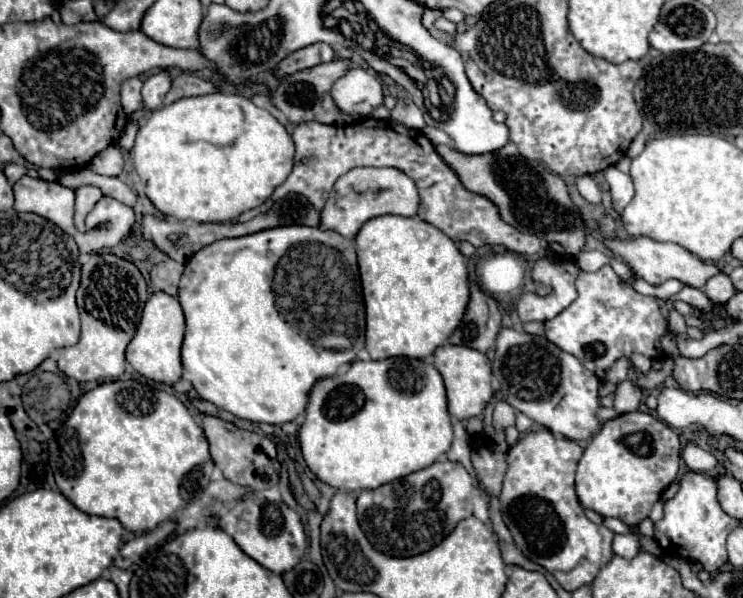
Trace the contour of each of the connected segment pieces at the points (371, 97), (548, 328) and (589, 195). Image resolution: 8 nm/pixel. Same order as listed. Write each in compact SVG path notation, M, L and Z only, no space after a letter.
M351 67L333 83L331 97L337 107L349 115L369 115L383 103L382 82L361 67Z
M603 265L595 273L581 271L575 283L579 297L557 317L545 321L545 335L549 341L575 355L593 373L603 373L617 359L629 359L633 353L649 359L665 357L659 341L661 335L669 331L669 323L659 309L657 297L641 295L633 287L623 285L609 265Z
M589 175L577 177L577 187L579 187L579 193L581 193L587 201L593 201L593 203L599 203L599 201L601 201L599 185L597 185Z

